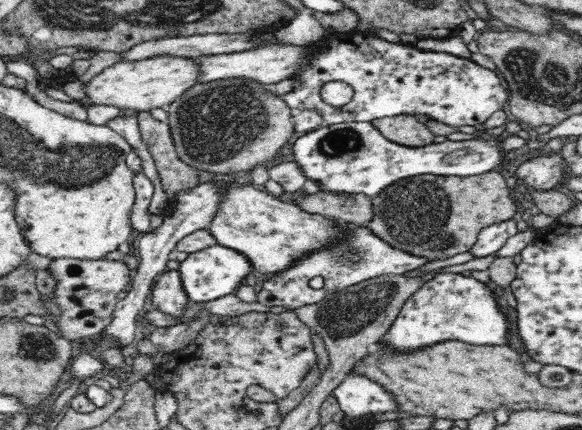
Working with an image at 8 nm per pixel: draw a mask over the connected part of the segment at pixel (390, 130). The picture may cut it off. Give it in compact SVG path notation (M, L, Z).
M398 115L377 118L369 122L390 142L396 142L408 147L426 146L433 143L434 134L428 131L426 125L417 121L414 116Z

